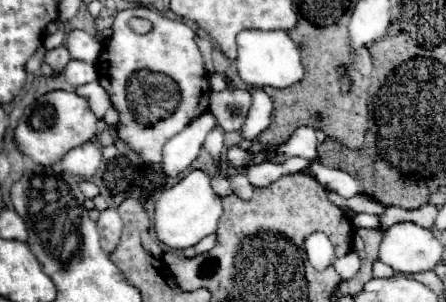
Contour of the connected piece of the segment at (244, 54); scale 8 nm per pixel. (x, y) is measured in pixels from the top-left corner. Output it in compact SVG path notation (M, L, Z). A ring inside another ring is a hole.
M245 30L237 36L237 72L251 88L287 88L303 78L299 46L285 30Z

